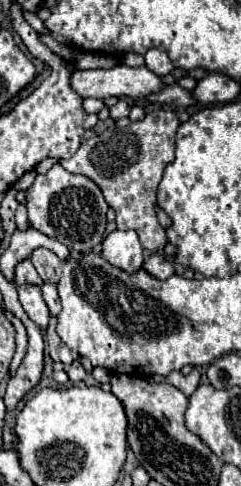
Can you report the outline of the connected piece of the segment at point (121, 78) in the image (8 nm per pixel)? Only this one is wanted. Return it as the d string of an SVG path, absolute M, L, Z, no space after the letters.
M117 65L113 69L93 69L77 71L71 77L71 87L81 97L119 97L119 99L139 99L151 93L159 93L165 83L161 77L153 75L145 65L127 67Z

